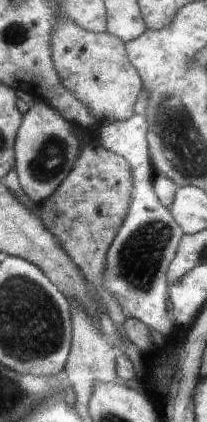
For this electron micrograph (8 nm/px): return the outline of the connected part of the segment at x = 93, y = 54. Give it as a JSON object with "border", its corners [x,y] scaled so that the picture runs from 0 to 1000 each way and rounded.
{"border":[[[290,43],[251,76],[246,102],[266,168],[280,171],[304,201],[372,235],[386,235],[440,268],[469,270],[478,296],[502,299],[565,284],[594,287],[647,273],[647,244],[662,239],[691,201],[681,201],[686,187],[671,187],[667,166],[633,149],[609,121],[609,104],[589,92],[517,78],[517,73],[498,81],[425,76],[353,52]]]}

